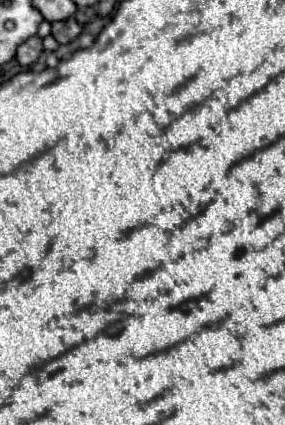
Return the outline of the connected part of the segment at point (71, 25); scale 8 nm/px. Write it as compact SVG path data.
M74 18L60 20L60 22L54 22L54 24L52 24L52 36L54 36L60 44L72 42L80 32L82 32L82 26L80 26Z

